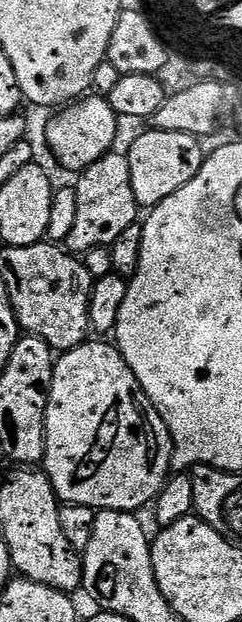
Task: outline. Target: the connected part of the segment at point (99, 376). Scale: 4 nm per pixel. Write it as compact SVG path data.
M87 340L85 345L63 353L55 360L52 387L50 388L48 407L46 408L46 454L42 456L41 464L44 466L46 477L52 483L54 493L58 496L59 502L68 505L83 505L95 511L111 509L112 511L120 511L121 513L134 513L135 511L139 511L138 509L144 508L146 504L147 508L157 498L162 486L168 480L168 474L171 472L170 461L172 465L170 431L168 426L162 422L162 418L152 408L150 402L147 401L146 392L142 390L140 383L136 379L136 375L128 367L126 360L122 358L122 353L118 350L117 344L110 343L110 345L105 345L102 341L105 340Z

